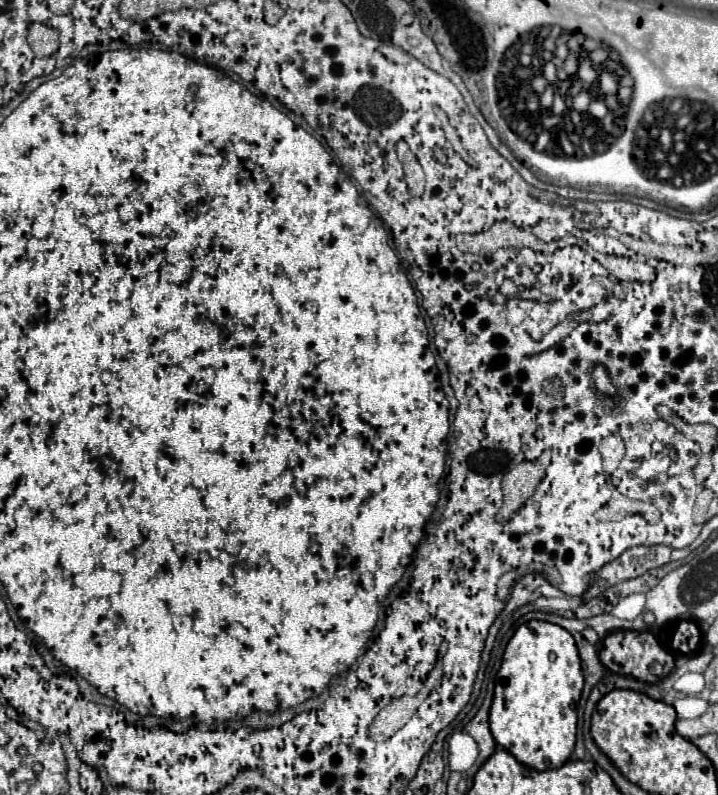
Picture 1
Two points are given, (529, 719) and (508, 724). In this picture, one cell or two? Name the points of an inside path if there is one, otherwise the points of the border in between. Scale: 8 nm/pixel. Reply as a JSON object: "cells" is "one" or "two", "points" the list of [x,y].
{"cells":"one","points":[[516,720]]}

